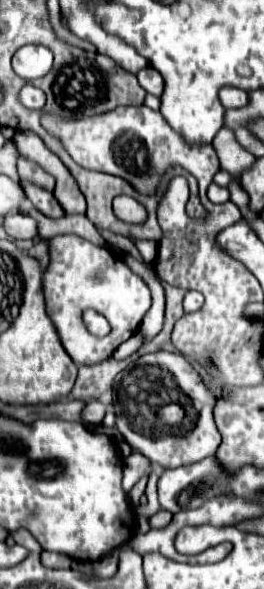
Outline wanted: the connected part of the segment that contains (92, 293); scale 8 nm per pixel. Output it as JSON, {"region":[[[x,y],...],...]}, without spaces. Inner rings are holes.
{"region":[[[77,234],[51,238],[49,252],[51,262],[45,270],[43,288],[45,304],[49,318],[53,320],[65,346],[65,352],[77,366],[93,366],[111,358],[113,350],[117,350],[119,344],[129,340],[139,330],[143,316],[151,308],[153,300],[147,282],[139,274],[135,274],[121,256],[115,256],[111,250],[91,244]],[[87,308],[97,310],[109,320],[111,332],[107,336],[97,338],[87,332],[81,318],[83,310]]]}

